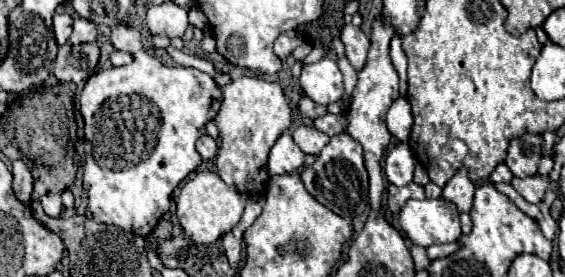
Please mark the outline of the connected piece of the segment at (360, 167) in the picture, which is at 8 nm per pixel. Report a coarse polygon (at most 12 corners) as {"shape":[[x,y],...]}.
{"shape":[[332,136],[302,170],[310,196],[350,220],[368,208],[362,146]]}

